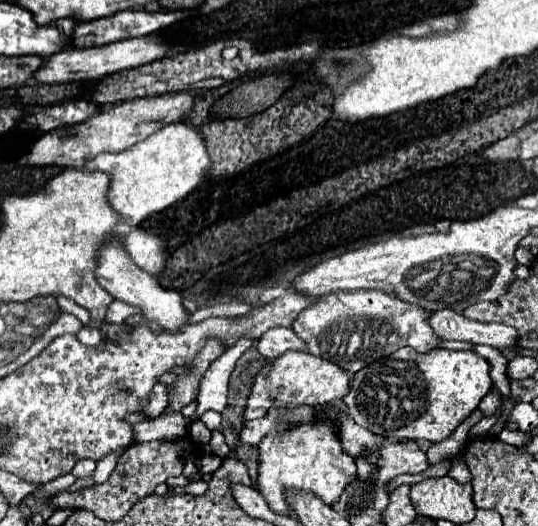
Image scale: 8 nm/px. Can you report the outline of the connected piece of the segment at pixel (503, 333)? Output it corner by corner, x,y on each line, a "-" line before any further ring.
452,309
432,311
428,317
428,323
432,331
440,339
458,339
468,343
482,343
492,345
496,349
516,345
516,329
500,323
478,323
466,319
462,313
456,313

